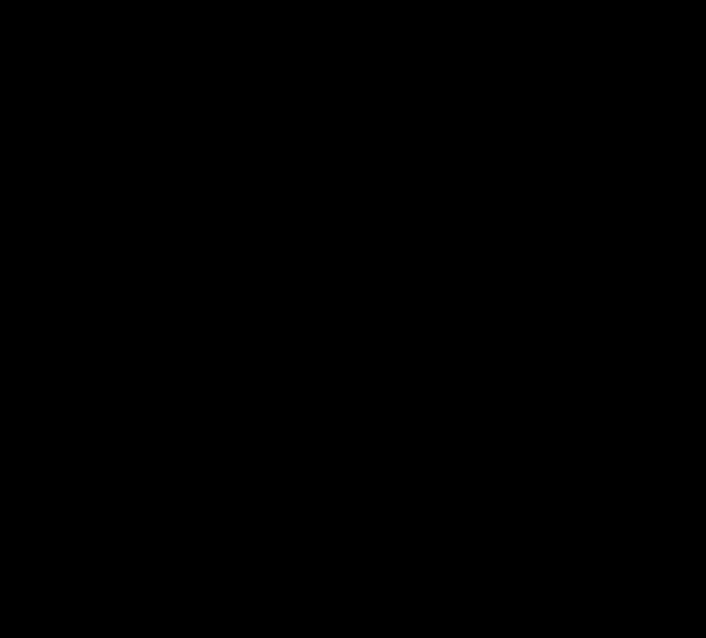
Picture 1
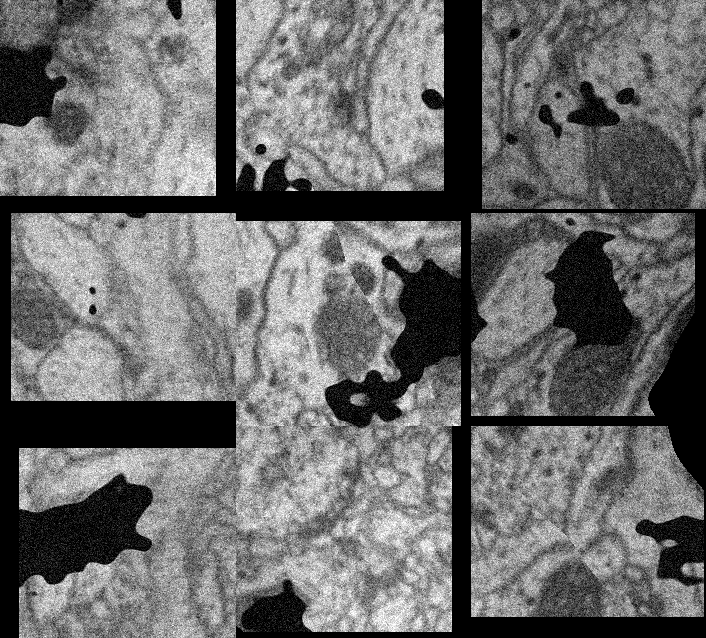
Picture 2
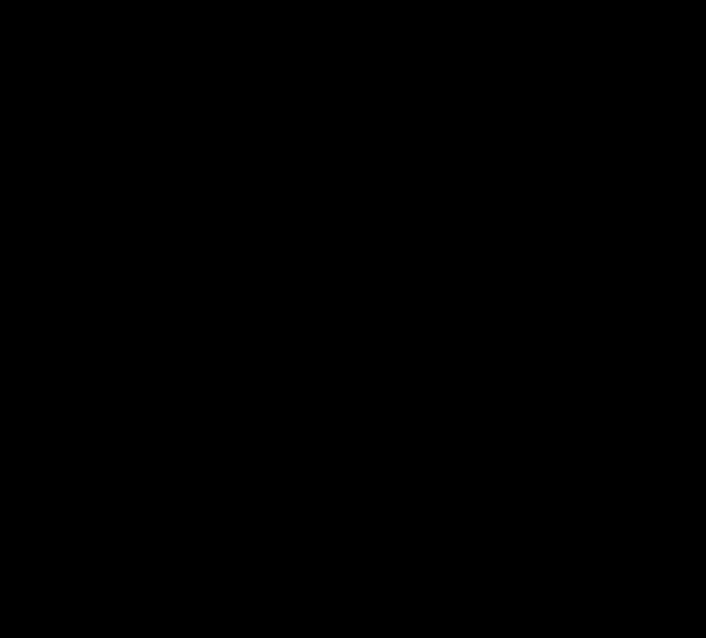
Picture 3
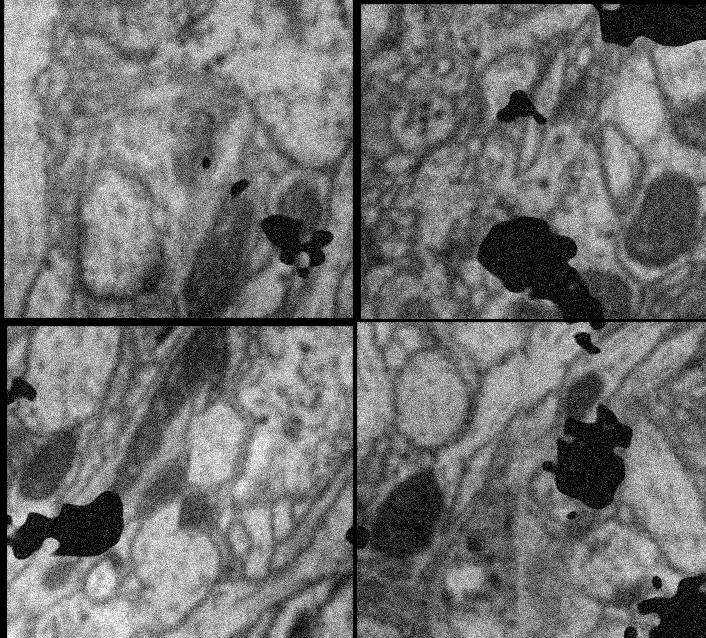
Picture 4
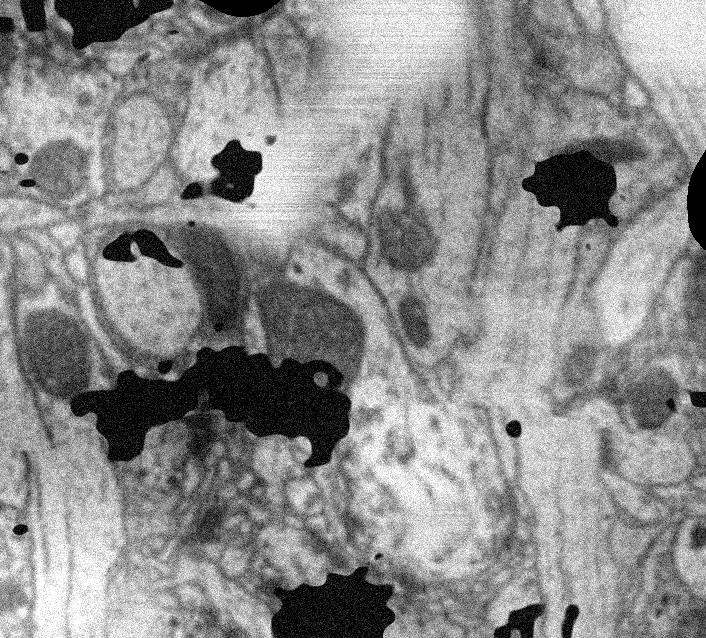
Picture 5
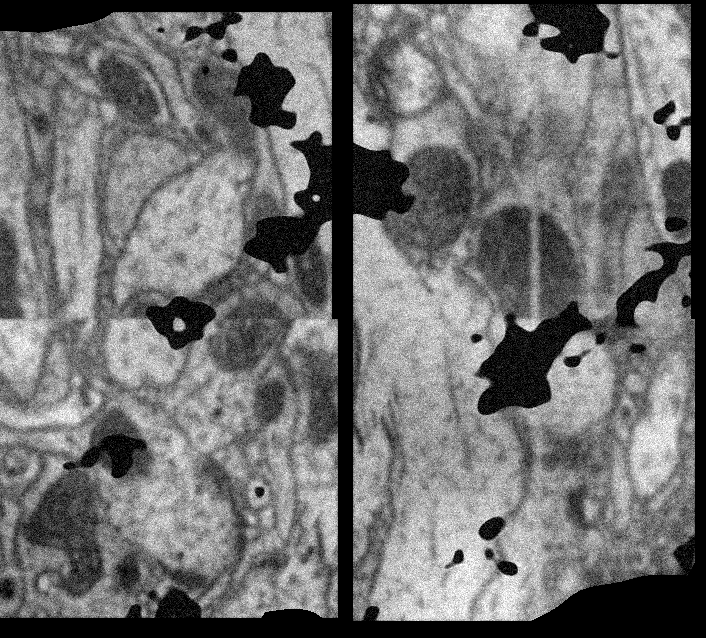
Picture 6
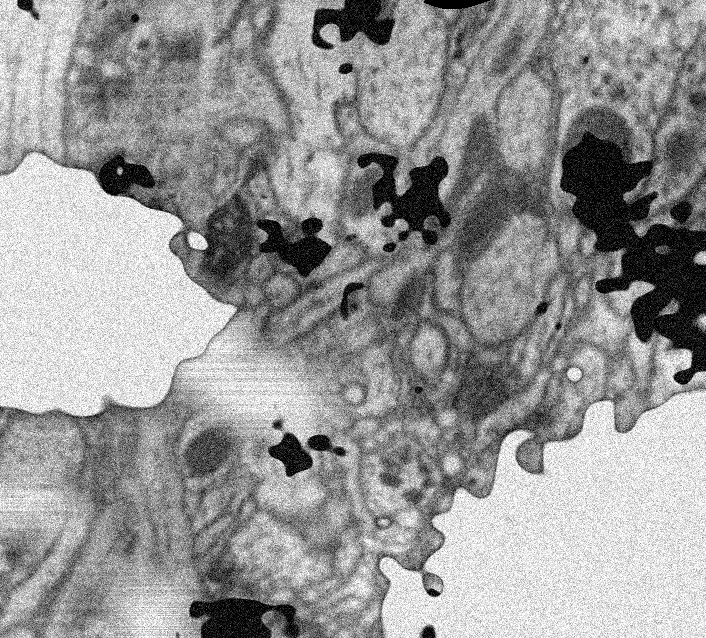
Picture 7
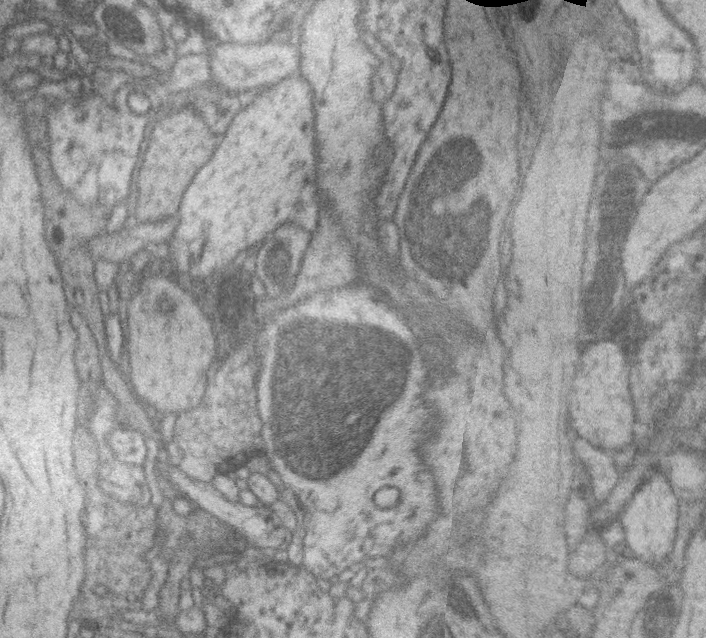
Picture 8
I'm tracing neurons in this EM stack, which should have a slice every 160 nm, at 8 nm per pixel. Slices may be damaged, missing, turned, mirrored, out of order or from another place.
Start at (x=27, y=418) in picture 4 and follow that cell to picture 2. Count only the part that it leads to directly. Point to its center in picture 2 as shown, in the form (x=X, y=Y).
(x=416, y=81)

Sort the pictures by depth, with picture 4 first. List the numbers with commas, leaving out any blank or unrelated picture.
4, 7, 2, 5, 8, 6

